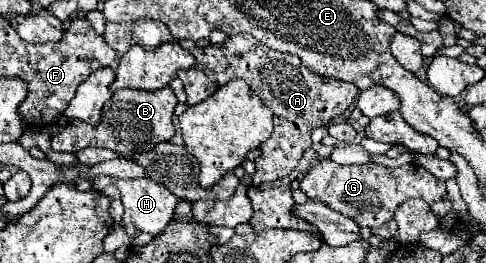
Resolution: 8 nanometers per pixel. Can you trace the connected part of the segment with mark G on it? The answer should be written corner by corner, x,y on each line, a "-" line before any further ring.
331,159
319,161
303,179
301,189
313,201
321,201
345,217
351,217
357,225
379,228
395,217
395,209
407,199
423,199
435,203
445,195
445,181
433,177
427,169
417,165
403,165
389,169
383,165
337,165

